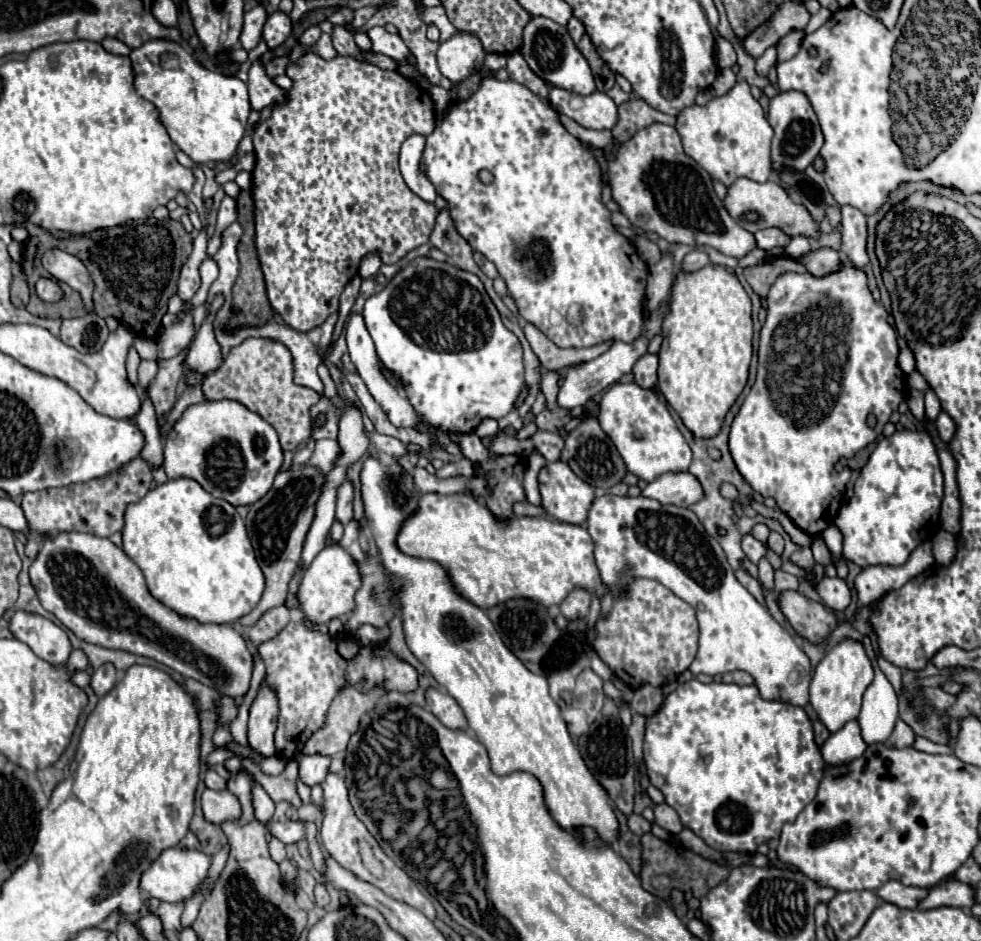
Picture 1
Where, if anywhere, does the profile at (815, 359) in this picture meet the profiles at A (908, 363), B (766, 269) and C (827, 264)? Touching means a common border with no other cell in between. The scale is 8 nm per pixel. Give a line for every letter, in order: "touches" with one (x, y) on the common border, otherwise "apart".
A: touches (898, 356)
B: touches (777, 278)
C: touches (828, 272)

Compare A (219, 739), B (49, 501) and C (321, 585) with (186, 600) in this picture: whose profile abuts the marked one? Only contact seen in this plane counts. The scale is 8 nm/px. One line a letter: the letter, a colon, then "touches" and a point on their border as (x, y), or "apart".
A: apart
B: touches (134, 502)
C: apart

